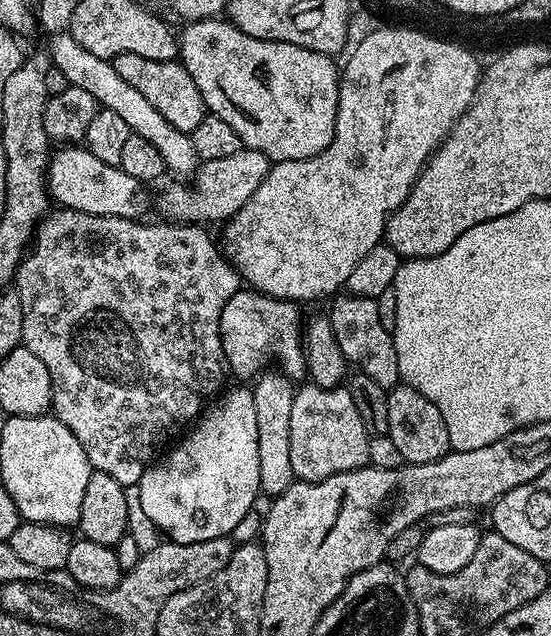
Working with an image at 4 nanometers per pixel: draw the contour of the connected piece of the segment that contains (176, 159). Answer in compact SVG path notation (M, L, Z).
M65 31L52 36L50 41L51 62L54 68L65 75L68 85L81 87L81 91L89 91L89 95L93 95L95 102L102 108L125 119L134 136L149 139L149 143L153 143L153 147L161 151L161 157L165 159L172 174L175 172L179 177L190 178L198 170L201 162L190 136L177 131L177 127L173 127L173 123L169 123L169 119L165 119L165 115L161 115L161 111L157 111L157 107L153 107L153 103L149 103L149 99L145 99L145 95L137 91L137 87L125 83L125 79L117 75L114 64L108 58L93 55L93 51L85 51L85 47L81 47L81 43L77 43L77 39L73 39Z

